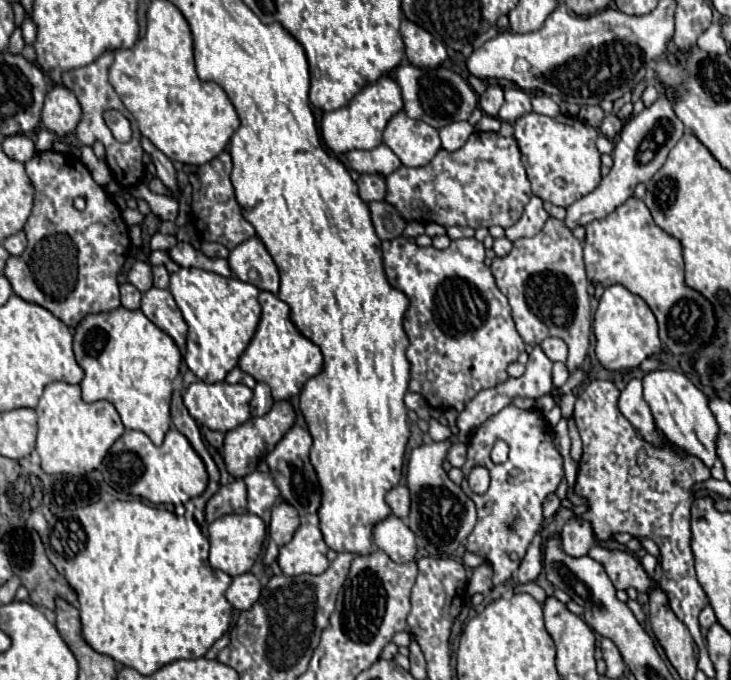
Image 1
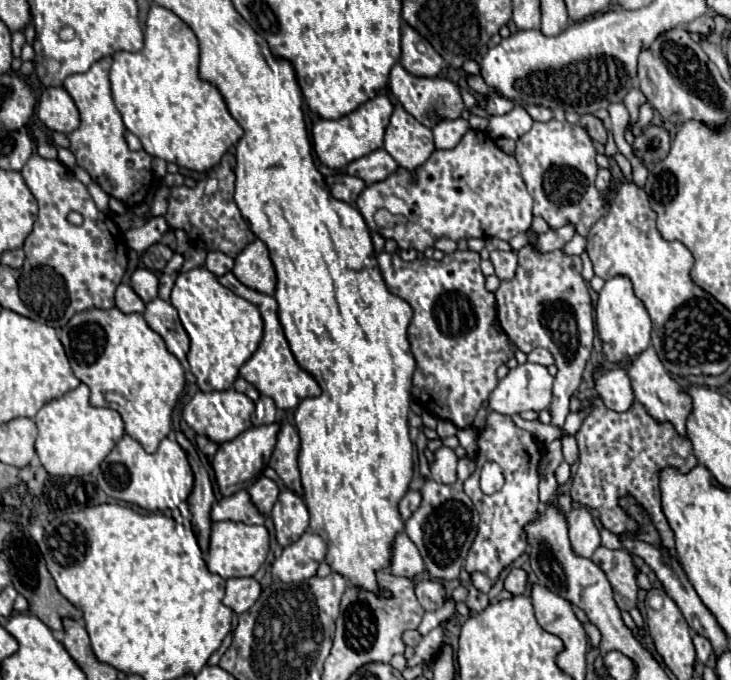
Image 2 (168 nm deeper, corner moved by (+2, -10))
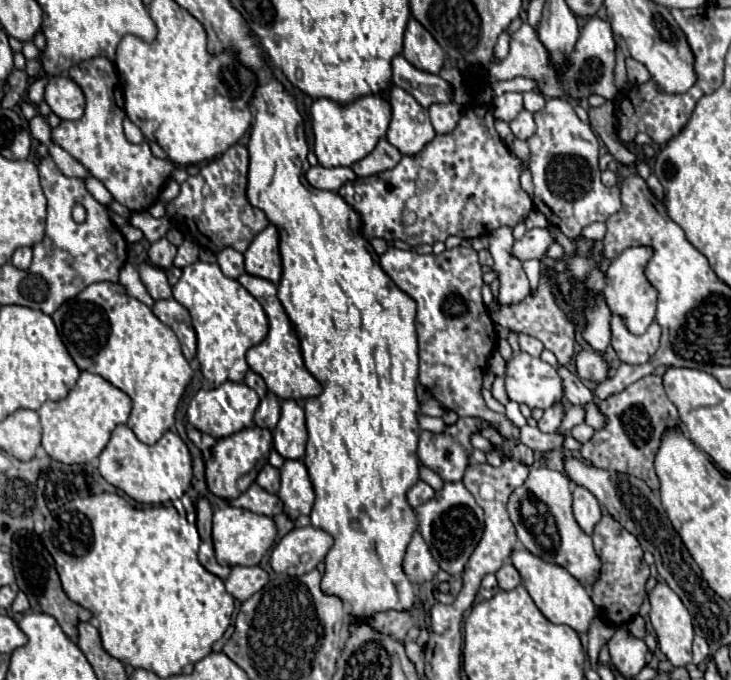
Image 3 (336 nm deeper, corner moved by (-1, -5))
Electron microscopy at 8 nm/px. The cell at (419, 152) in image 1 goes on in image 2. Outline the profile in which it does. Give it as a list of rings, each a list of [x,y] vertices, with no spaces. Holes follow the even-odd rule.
[[[396,102],[394,114],[386,128],[384,148],[406,170],[416,170],[436,150],[432,130],[418,124],[418,120],[410,116],[400,102]]]

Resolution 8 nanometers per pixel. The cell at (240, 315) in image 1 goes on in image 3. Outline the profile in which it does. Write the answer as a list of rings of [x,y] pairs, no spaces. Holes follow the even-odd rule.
[[[203,261],[183,269],[181,279],[173,287],[173,297],[191,313],[191,323],[197,333],[197,359],[205,381],[211,387],[219,387],[225,381],[243,381],[249,369],[245,353],[259,345],[269,329],[267,315],[259,301],[235,279],[225,277],[217,263]]]

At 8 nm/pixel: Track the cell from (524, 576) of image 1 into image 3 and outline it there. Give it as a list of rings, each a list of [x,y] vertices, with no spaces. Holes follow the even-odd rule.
[[[505,561],[505,565],[495,573],[497,575],[497,581],[499,581],[499,587],[501,589],[515,589],[517,585],[521,585],[523,583],[523,579],[521,579],[521,575],[519,575],[519,571],[515,569],[515,565],[511,563],[511,561]]]

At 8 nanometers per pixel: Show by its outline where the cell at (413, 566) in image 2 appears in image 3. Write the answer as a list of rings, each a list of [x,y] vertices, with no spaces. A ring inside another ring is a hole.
[[[417,531],[413,533],[411,543],[407,545],[407,553],[403,559],[403,571],[413,583],[431,581],[433,575],[439,571],[429,549],[425,547],[425,541],[421,539],[421,535]]]

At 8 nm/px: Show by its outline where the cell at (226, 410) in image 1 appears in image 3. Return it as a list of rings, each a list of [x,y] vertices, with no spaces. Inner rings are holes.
[[[227,381],[217,389],[201,389],[189,403],[187,419],[201,433],[207,433],[215,439],[221,439],[221,437],[229,437],[229,435],[233,435],[245,427],[251,427],[253,425],[253,413],[257,409],[257,405],[259,405],[259,397],[253,389],[249,389],[245,383]]]

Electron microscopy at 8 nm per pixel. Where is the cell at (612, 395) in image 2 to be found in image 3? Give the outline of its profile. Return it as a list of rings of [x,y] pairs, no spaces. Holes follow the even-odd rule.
[[[581,351],[575,357],[575,365],[581,379],[589,379],[593,383],[601,383],[609,377],[611,365],[605,361],[605,357],[597,351]]]

